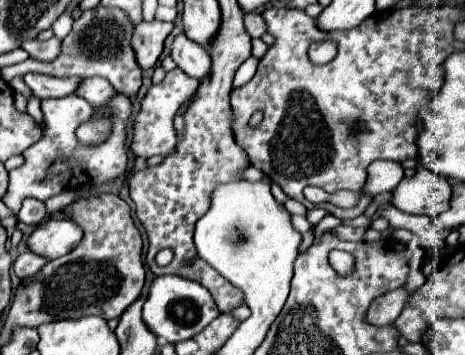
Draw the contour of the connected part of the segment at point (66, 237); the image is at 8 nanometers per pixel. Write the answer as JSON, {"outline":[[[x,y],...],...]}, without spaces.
{"outline":[[[44,220],[28,238],[28,248],[50,260],[68,254],[82,240],[82,228],[70,220]]]}

